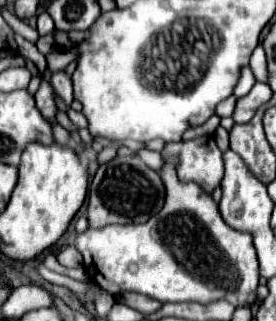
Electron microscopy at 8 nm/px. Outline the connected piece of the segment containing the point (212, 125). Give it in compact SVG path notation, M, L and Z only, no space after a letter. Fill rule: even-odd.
M214 114L201 126L189 128L183 134L182 139L187 141L200 136L213 135L217 127L220 125L220 121L220 117Z

